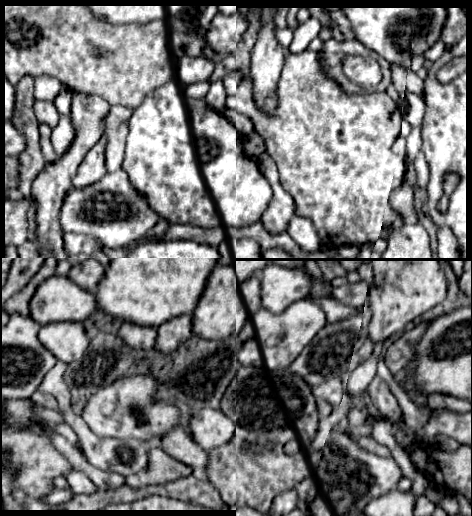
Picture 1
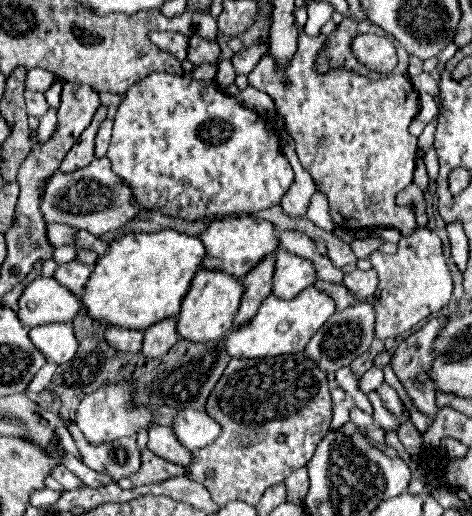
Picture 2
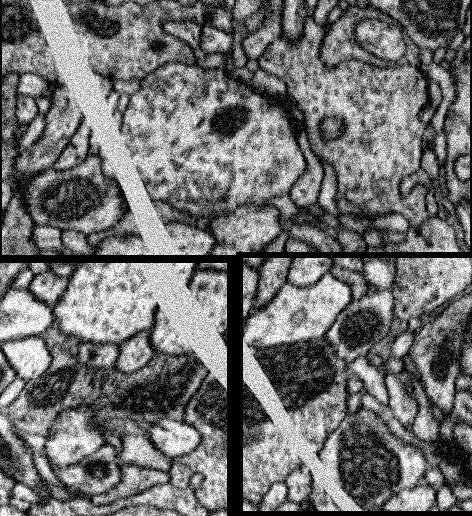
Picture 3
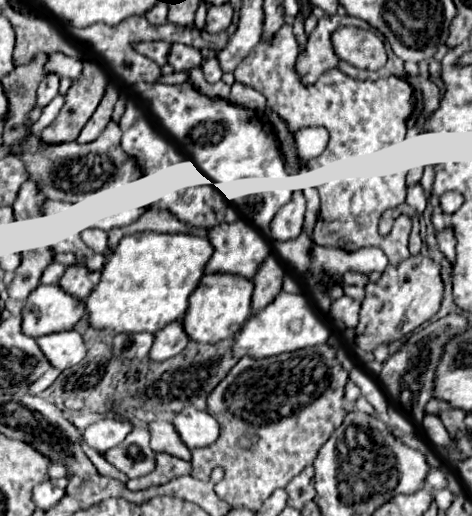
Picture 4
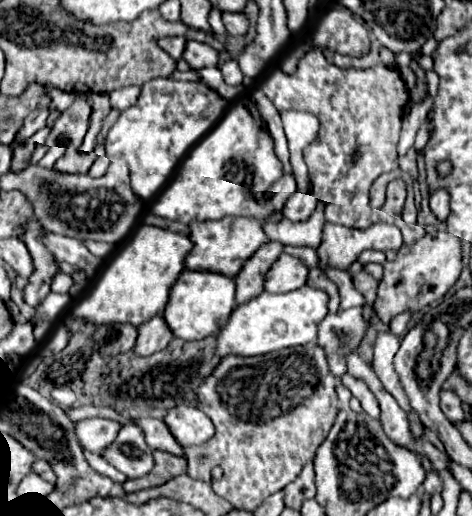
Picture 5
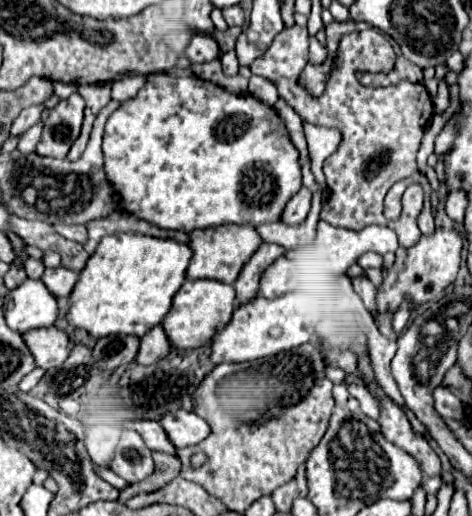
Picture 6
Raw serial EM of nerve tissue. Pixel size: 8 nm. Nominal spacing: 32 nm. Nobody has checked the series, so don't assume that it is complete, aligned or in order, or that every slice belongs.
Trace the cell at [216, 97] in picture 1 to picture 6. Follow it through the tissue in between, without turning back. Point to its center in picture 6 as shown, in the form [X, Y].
[229, 62]

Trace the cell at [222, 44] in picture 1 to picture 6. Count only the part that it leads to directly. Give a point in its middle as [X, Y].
[234, 16]

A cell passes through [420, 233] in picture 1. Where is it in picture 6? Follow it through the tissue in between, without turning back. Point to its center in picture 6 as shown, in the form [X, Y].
[424, 271]

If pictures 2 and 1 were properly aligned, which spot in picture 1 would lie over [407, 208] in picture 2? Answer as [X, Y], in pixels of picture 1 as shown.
[398, 208]

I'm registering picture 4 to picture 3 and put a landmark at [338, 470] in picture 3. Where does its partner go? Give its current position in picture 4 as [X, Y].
[332, 478]

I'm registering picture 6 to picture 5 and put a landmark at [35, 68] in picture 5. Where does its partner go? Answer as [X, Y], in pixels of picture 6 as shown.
[31, 59]

